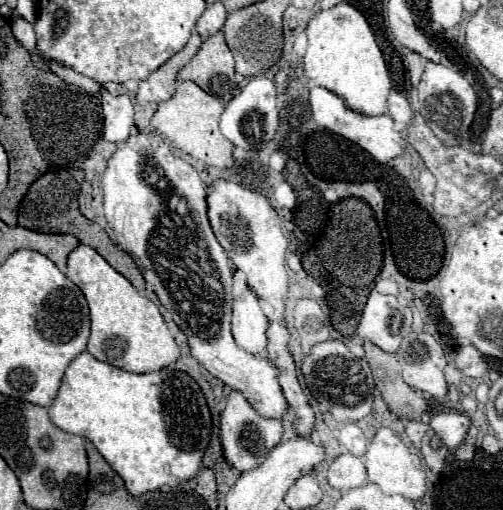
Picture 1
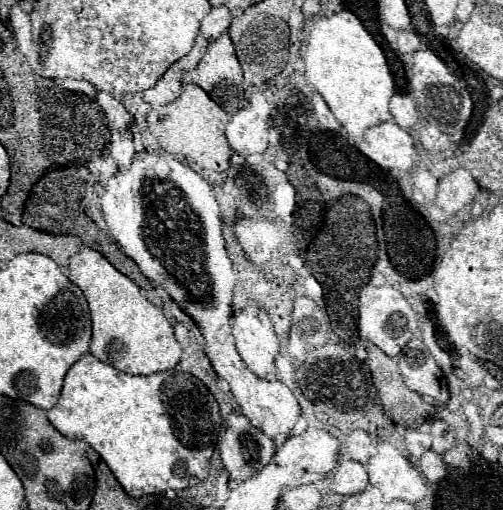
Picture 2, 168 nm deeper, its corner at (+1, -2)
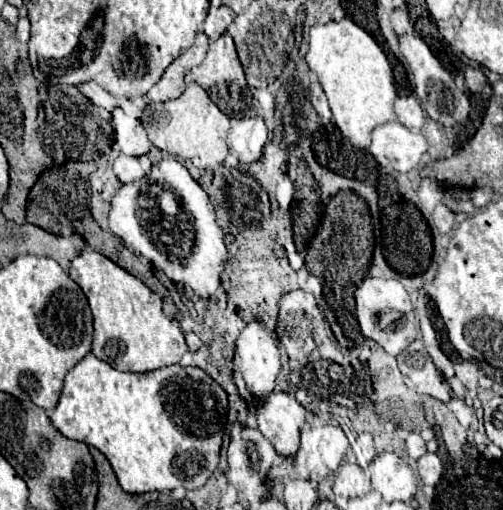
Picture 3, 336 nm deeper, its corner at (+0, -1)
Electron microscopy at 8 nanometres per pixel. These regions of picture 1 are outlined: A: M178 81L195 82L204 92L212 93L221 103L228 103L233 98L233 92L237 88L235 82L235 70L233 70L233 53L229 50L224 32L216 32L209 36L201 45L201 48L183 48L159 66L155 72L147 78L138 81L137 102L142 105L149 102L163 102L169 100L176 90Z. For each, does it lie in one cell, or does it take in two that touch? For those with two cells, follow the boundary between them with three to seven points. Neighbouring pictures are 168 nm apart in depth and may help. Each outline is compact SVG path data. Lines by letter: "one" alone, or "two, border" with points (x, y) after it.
A: two, border (199, 48), (176, 73), (175, 79), (177, 81)

